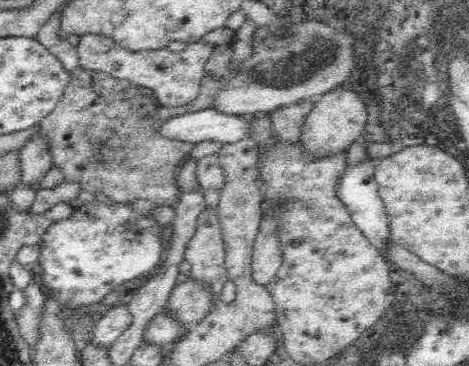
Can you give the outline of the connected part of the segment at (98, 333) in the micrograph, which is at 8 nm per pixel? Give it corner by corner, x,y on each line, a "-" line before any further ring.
114,306
97,321
85,340
94,342
96,346
107,350
128,329
132,321
128,306

